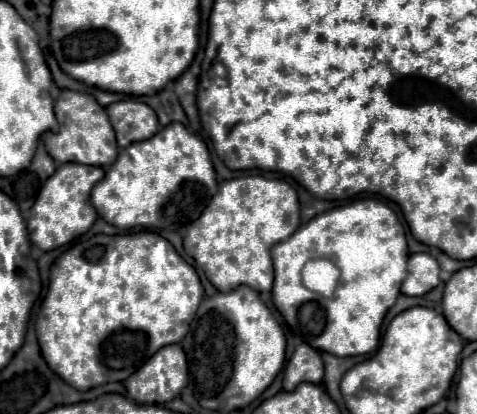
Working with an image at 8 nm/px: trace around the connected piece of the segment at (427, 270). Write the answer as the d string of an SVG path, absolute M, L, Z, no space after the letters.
M412 254L408 258L408 276L402 284L406 296L424 296L440 284L440 266L430 254Z

